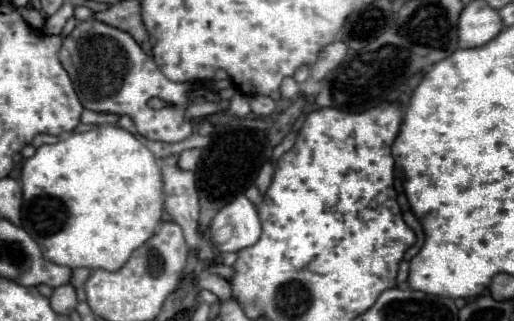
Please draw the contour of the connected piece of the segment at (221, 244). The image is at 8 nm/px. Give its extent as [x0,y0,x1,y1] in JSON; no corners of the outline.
[210,195,260,253]

